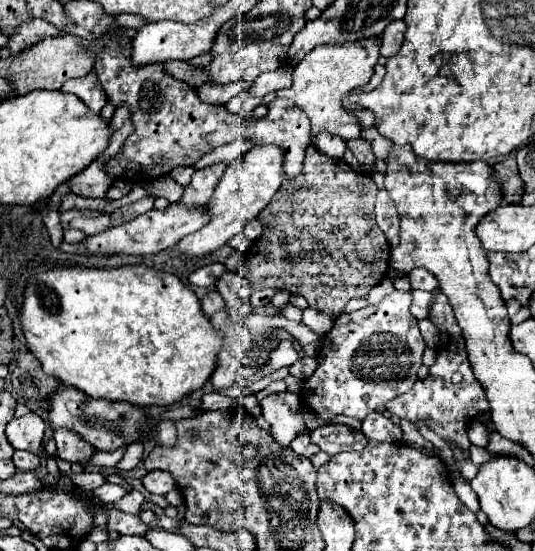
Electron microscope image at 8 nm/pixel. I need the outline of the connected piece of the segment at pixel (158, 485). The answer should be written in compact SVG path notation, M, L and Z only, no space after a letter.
M149 471L141 479L141 483L149 493L155 493L155 495L167 495L171 489L177 487L175 479L167 471Z

